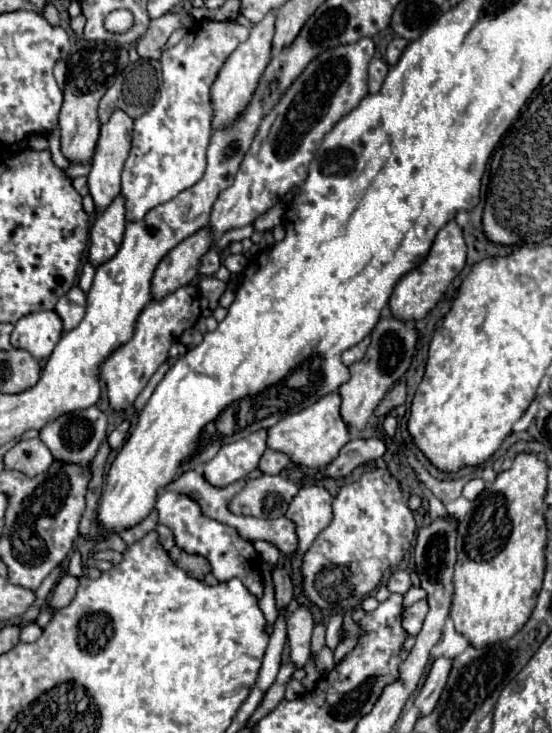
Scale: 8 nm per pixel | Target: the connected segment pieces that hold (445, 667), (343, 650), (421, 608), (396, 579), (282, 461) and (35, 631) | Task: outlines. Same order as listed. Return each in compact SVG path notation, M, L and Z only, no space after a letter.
M443 656L433 662L433 668L415 700L415 706L421 710L421 716L427 716L427 712L433 712L433 708L437 706L437 700L447 684L447 678L451 672L451 664L453 664L453 660L443 658Z
M347 614L343 620L343 630L345 630L345 640L335 648L335 662L339 662L355 644L359 636L359 626L353 622L353 618Z
M419 600L403 612L403 628L407 630L407 634L419 634L419 628L423 626L427 608L429 608L427 600Z
M397 570L391 574L389 582L387 582L387 588L391 592L397 592L397 594L405 594L409 588L411 588L411 578L405 570Z
M267 448L265 454L263 454L263 458L261 458L261 462L259 462L259 470L265 472L265 474L281 474L287 468L289 462L291 460L289 460L287 454Z
M25 624L25 626L21 628L19 640L21 640L21 642L35 642L39 636L41 636L41 628L39 628L37 624Z

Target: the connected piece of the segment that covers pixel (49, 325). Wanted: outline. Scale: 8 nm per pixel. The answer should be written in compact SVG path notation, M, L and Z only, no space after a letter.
M33 312L23 316L11 332L11 344L27 350L37 360L49 358L63 334L63 322L57 312Z

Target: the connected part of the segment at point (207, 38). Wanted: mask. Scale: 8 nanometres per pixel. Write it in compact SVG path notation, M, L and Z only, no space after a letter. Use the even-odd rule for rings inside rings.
M201 20L177 46L161 54L163 86L159 90L159 100L135 120L131 150L123 166L121 194L127 200L127 220L141 220L151 208L169 202L203 176L215 114L211 86L229 54L245 42L247 36L249 28L235 20Z

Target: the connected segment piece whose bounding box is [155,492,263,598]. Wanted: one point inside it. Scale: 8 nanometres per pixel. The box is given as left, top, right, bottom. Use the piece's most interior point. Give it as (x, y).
(231, 556)

